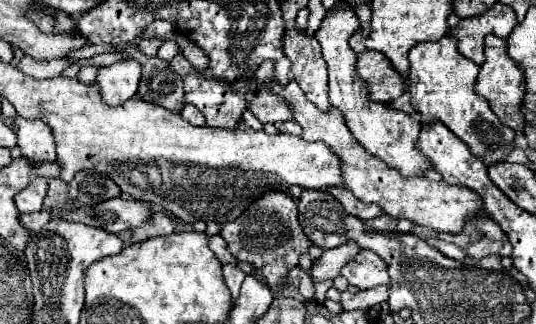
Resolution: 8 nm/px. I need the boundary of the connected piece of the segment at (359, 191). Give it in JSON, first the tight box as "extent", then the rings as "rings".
{"extent":[257,68,483,234],"rings":[[[259,68],[257,84],[267,82],[269,90],[287,98],[289,106],[293,108],[293,120],[303,128],[303,140],[323,140],[327,146],[331,146],[331,150],[341,158],[345,186],[355,194],[355,198],[359,198],[361,202],[379,204],[383,212],[389,216],[405,218],[405,220],[411,220],[413,224],[421,224],[437,232],[449,232],[449,234],[459,234],[469,220],[479,218],[479,214],[483,212],[483,200],[479,198],[479,194],[475,194],[473,190],[467,190],[465,186],[431,182],[425,176],[403,178],[395,168],[387,166],[383,160],[375,158],[373,154],[367,154],[367,150],[363,150],[363,146],[355,142],[353,134],[347,130],[347,124],[343,122],[343,114],[339,114],[337,110],[321,112],[313,102],[309,102],[303,96],[295,80],[289,80],[289,84],[285,84],[283,88],[275,80],[269,80],[267,70],[269,68],[265,70]]]}

